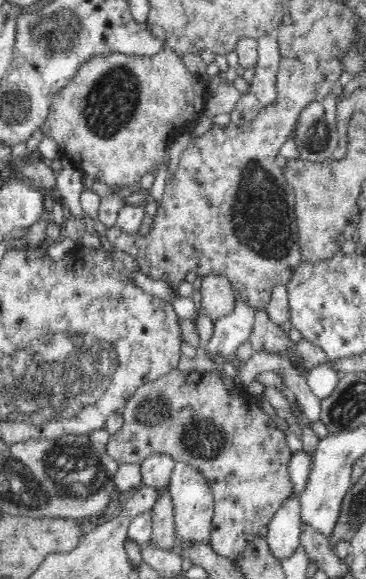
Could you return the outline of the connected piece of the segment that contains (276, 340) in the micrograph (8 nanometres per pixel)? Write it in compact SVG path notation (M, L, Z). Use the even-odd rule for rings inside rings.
M265 309L256 310L254 316L255 325L253 325L250 338L248 339L252 349L257 353L287 354L289 362L295 368L295 373L306 377L309 369L298 363L298 359L294 355L295 343L289 338L289 332L285 331L283 326L271 321Z

